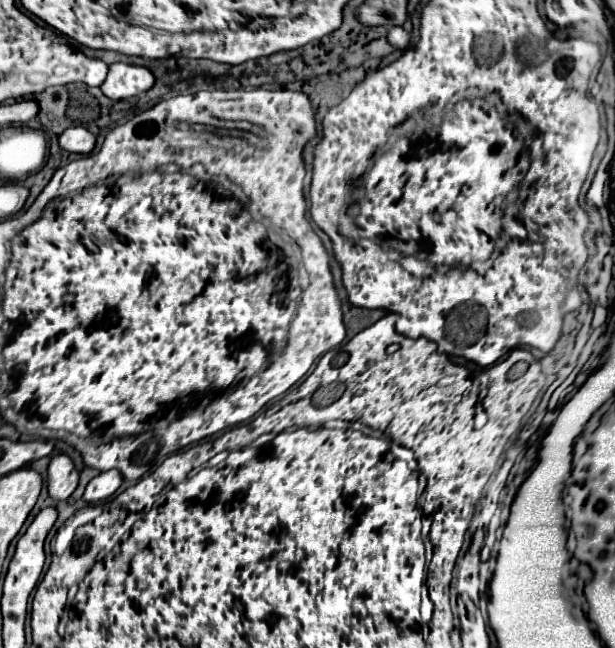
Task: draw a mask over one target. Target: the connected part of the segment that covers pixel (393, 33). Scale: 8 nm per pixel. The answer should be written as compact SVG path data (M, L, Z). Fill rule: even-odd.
M392 27L390 33L388 33L388 41L394 49L400 49L400 51L406 51L410 45L412 45L412 35L402 29L402 27Z

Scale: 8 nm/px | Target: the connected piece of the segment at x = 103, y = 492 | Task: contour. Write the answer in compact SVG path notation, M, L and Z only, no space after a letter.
M112 469L112 471L104 471L100 475L96 475L88 485L86 485L86 491L84 491L84 501L86 503L96 503L96 501L102 501L102 499L108 499L122 483L122 475Z

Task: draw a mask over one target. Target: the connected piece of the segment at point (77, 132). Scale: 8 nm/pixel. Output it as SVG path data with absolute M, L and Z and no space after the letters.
M70 127L58 137L58 143L64 151L70 153L90 153L94 149L96 137L84 127Z

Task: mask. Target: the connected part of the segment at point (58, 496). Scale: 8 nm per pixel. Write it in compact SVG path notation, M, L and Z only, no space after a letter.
M54 455L48 465L48 493L56 501L68 499L78 485L74 463L66 455Z

